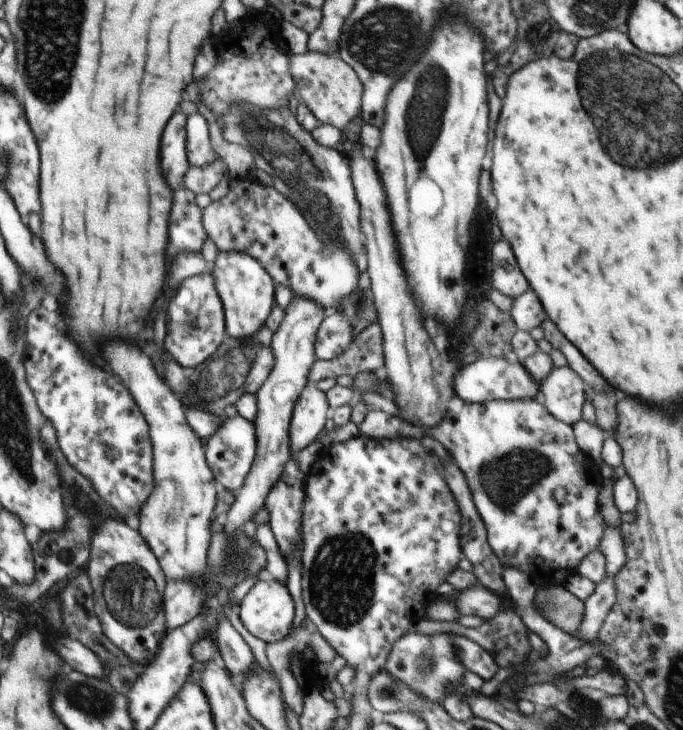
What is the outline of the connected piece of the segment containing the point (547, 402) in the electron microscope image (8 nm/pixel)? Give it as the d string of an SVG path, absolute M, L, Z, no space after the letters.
M568 365L554 367L539 384L539 397L554 418L573 425L582 420L582 406L587 399L585 386Z

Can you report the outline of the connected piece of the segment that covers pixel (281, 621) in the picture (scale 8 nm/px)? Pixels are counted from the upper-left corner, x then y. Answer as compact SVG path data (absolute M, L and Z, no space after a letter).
M258 580L250 592L244 596L243 602L240 602L237 612L246 630L266 643L278 642L286 638L296 616L294 601L286 585L274 580Z

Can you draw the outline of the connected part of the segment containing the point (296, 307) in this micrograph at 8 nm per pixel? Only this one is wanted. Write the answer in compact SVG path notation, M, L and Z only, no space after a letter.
M294 296L294 300L284 311L280 328L273 334L271 349L274 354L274 368L255 394L257 415L253 423L256 430L256 452L250 472L244 479L244 486L235 495L234 502L227 512L223 530L228 534L236 534L238 530L243 530L244 524L256 512L262 510L270 488L274 488L274 484L284 473L284 464L292 457L289 430L294 404L306 388L310 368L316 362L316 337L326 314L320 304L314 304L312 300L306 300L302 296Z

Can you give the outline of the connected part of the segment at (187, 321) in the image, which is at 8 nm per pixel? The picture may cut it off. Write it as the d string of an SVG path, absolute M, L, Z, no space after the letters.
M210 272L199 273L183 280L166 310L166 350L184 368L196 368L206 362L224 342L226 322L224 308Z

